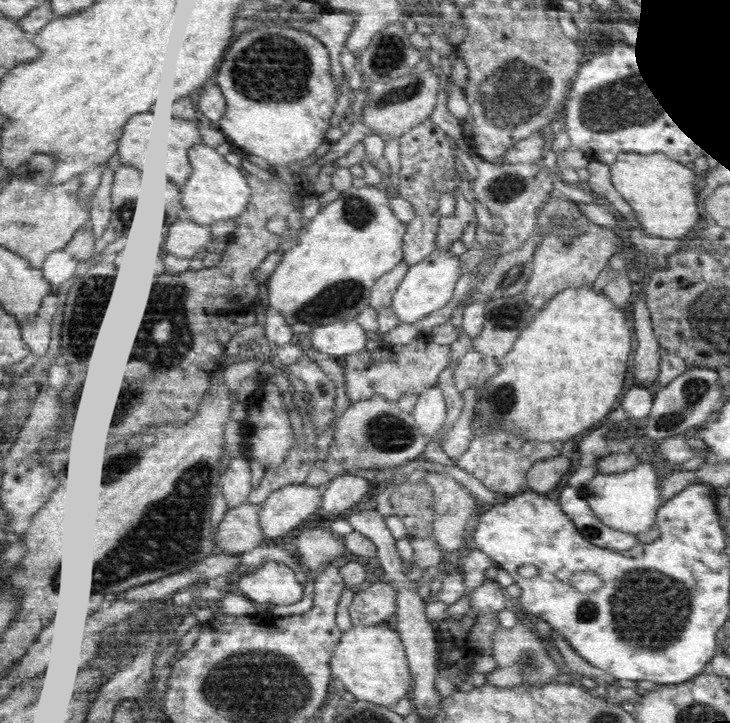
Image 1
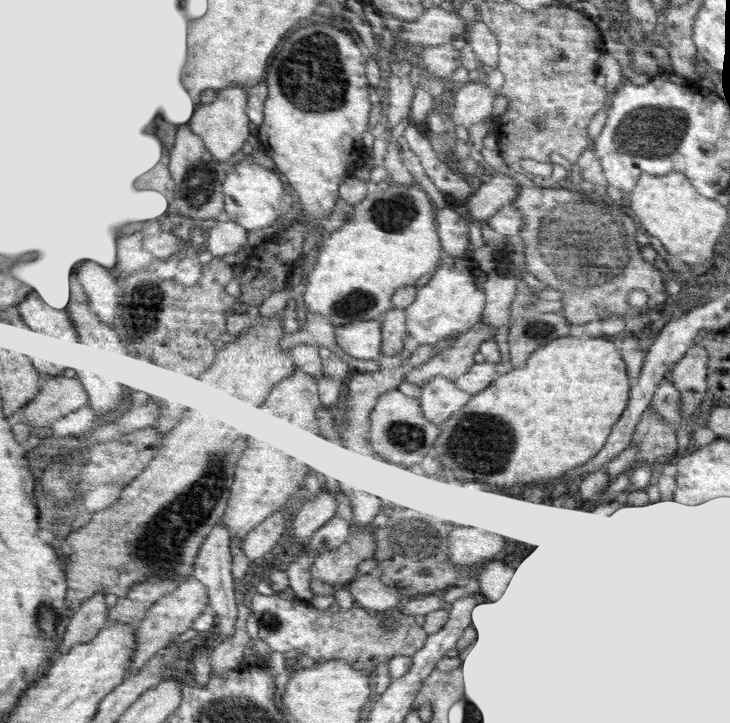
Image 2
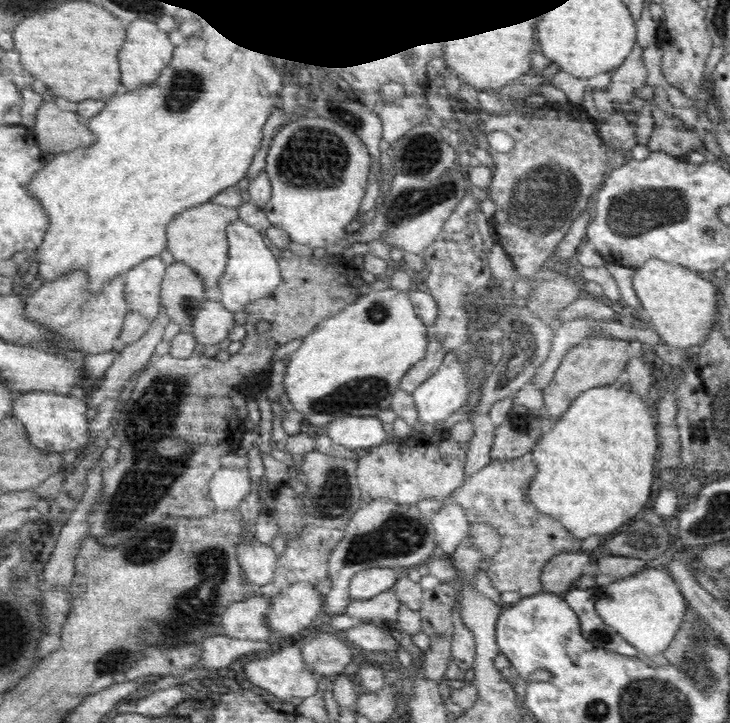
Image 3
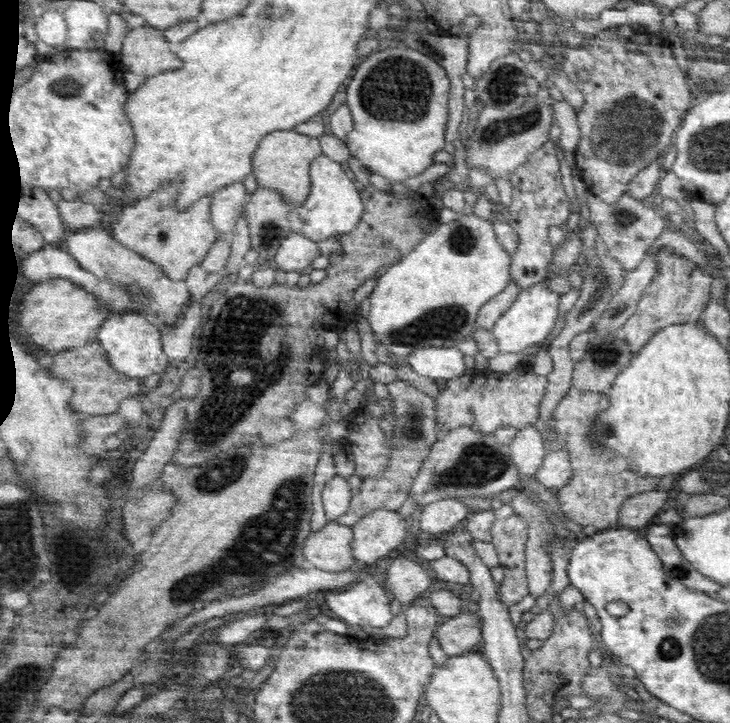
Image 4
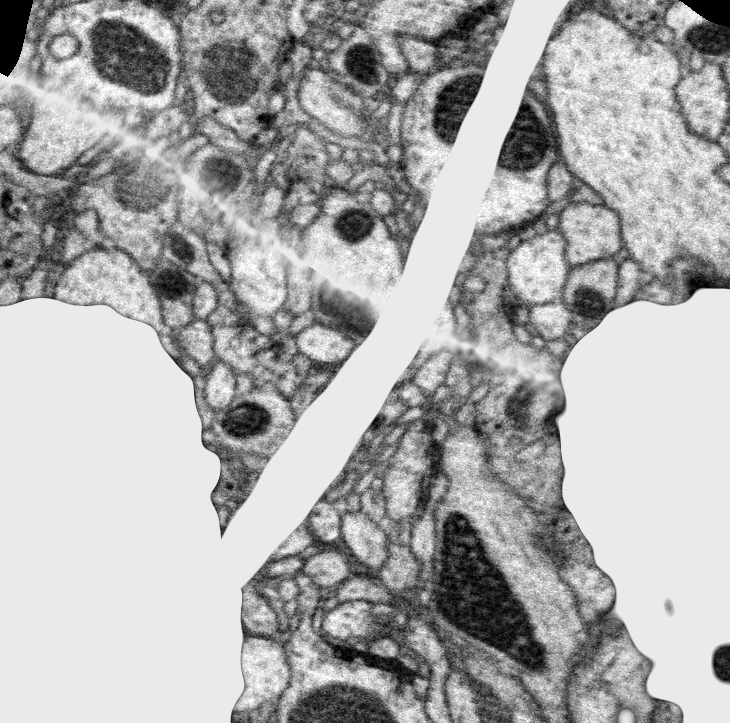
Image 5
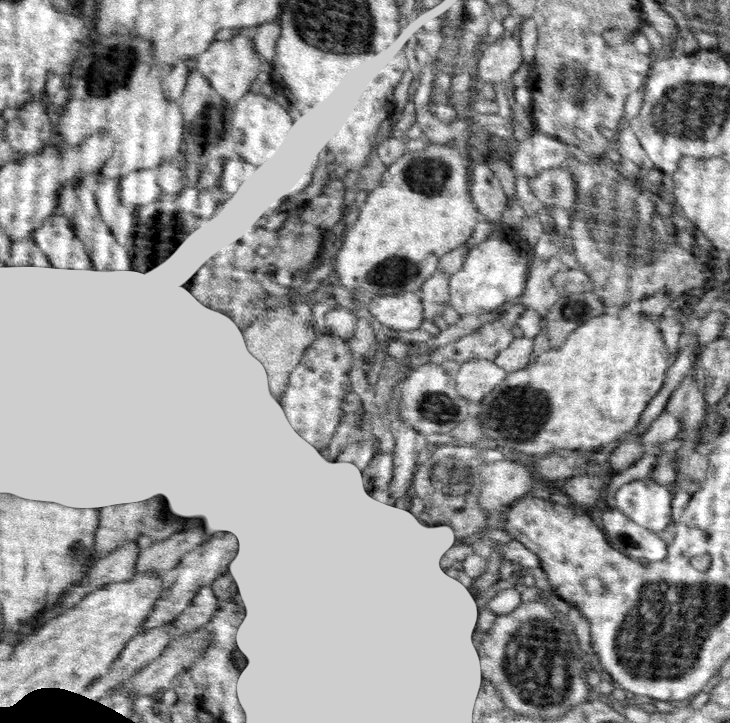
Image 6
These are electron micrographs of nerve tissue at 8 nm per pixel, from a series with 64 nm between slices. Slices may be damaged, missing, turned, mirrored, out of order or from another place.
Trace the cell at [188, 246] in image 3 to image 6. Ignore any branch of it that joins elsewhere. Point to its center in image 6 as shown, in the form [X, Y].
[229, 67]

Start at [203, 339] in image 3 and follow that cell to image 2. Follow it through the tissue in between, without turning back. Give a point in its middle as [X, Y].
[226, 237]

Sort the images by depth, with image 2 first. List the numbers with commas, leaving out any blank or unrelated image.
2, 6, 5, 1, 4, 3

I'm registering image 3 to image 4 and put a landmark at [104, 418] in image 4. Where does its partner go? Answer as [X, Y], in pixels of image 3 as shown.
[27, 492]

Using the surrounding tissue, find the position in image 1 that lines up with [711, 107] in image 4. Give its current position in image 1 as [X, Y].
[600, 67]

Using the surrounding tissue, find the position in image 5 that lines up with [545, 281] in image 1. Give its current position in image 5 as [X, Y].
[149, 245]

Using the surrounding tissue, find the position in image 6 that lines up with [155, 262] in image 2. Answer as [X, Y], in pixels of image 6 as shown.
[171, 196]

